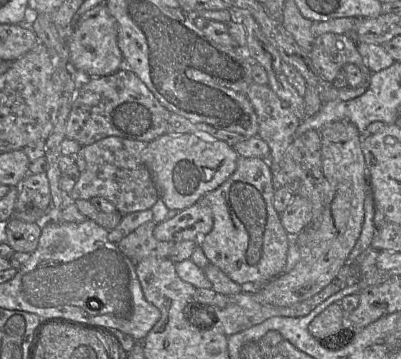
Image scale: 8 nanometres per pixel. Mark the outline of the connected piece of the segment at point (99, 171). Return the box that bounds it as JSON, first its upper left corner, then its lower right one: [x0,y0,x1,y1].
[69,136,159,215]

